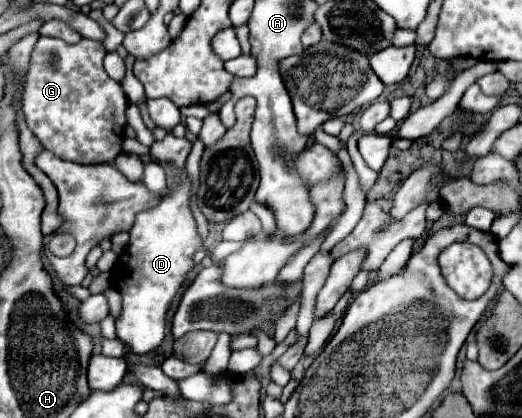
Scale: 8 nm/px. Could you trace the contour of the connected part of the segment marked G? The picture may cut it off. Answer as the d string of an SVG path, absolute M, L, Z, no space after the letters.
M40 36L30 58L30 68L26 76L26 90L24 90L24 116L28 128L40 140L44 148L54 152L62 160L78 162L78 164L106 164L114 162L118 154L122 154L122 136L126 128L126 108L128 100L120 86L120 82L112 80L104 66L102 58L106 50L100 42L94 40L80 40L78 44L66 44L58 38Z

